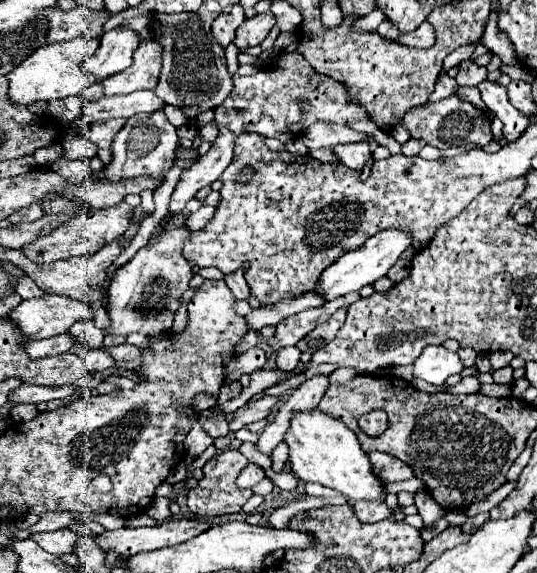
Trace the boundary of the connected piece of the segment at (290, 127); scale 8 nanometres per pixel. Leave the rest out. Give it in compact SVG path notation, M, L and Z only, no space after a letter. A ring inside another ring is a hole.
M283 53L277 63L267 65L267 69L261 69L255 75L233 77L233 91L221 107L215 109L215 123L219 127L219 135L213 141L207 155L199 157L191 167L187 167L181 173L181 179L171 195L169 203L169 217L179 215L187 201L195 197L195 193L213 181L219 179L219 175L227 169L229 161L233 159L233 141L237 135L245 131L255 131L265 137L279 139L281 143L289 139L297 139L297 135L307 129L315 121L333 121L345 125L347 121L361 121L365 119L365 109L359 105L353 105L347 101L349 93L347 87L333 81L327 75L321 75L317 71L305 71L305 57L301 53ZM305 97L311 105L311 113L301 111L299 99Z

